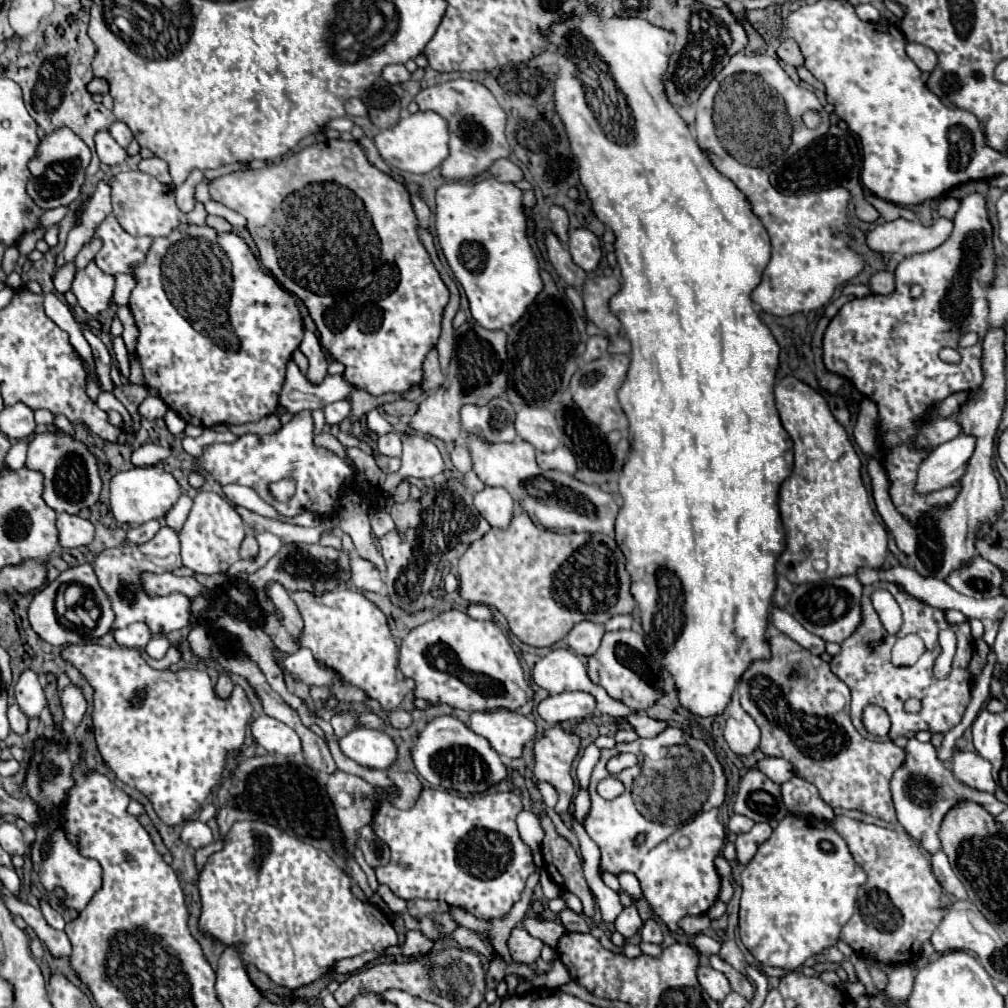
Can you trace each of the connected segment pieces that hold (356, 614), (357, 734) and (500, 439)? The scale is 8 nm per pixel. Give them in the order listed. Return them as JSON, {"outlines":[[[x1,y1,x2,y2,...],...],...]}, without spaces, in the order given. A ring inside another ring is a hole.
{"outlines":[[[335,589,321,597,301,591,293,593,293,599,305,619,299,645,309,645,313,657,343,675,345,681,365,689,371,699,381,703,383,709,395,711,405,693,413,689,413,681,397,681,397,645,389,631,385,613,355,589]],[[355,727,349,735,339,739,339,745,347,757,363,767,387,771,397,761,397,747,383,731]],[[497,397,497,399,489,401,483,407,465,405,461,409,461,423,463,423,463,429,467,433,473,433,473,435,485,439,487,443,513,443,517,439,517,433,515,433,515,427,513,427,515,411,513,411,511,403,505,397]]]}

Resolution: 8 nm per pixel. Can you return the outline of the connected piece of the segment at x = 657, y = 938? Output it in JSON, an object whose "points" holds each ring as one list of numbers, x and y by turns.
{"points":[[649,919,649,921,643,925,643,929,641,929,641,939,643,939,645,943,657,943,657,945,663,943,663,933,661,933,661,927,657,925,657,921]]}

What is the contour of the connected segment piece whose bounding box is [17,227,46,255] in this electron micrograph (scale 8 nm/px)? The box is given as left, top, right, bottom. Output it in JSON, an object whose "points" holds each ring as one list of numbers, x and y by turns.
{"points":[[40,227,32,232,29,232,23,239,21,239,21,243,19,243,19,253,21,255,29,255,31,251,35,250,35,246,37,241,43,239,46,228]]}

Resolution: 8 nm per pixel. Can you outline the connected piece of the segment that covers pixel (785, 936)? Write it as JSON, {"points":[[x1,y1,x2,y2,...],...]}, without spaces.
{"points":[[787,815,741,873,741,943,759,963,787,971,833,947,841,927,853,915,857,889,867,879,861,865,855,873,855,865,847,843,829,823,819,825,809,817]]}

